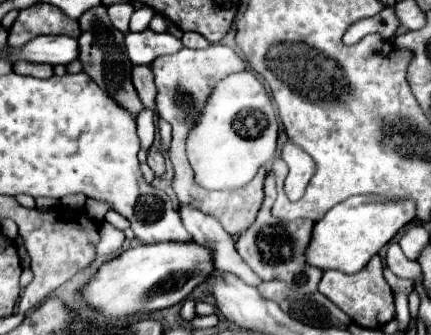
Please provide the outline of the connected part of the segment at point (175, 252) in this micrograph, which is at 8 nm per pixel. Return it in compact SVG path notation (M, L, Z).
M195 241L139 245L103 263L99 273L83 289L83 299L89 307L113 317L159 311L181 303L197 285L209 279L213 269L213 251Z

